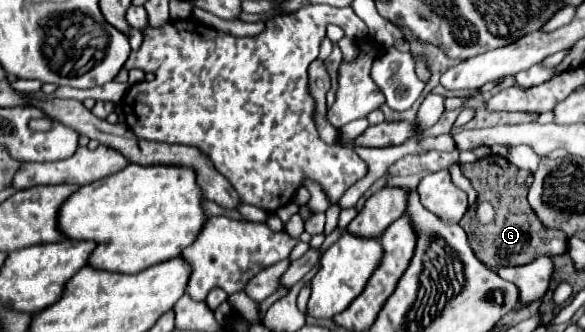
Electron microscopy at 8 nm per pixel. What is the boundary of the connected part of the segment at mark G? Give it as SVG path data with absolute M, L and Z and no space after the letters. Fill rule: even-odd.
M477 161L461 165L463 175L471 181L473 189L479 193L479 201L493 199L493 207L497 209L495 219L487 225L475 221L475 209L469 209L461 219L461 227L467 227L465 233L469 237L471 249L477 257L489 267L501 265L525 265L541 255L563 255L567 251L567 235L561 229L545 227L533 209L527 203L527 191L533 183L531 171L517 169L505 161ZM473 227L473 229L469 229Z

